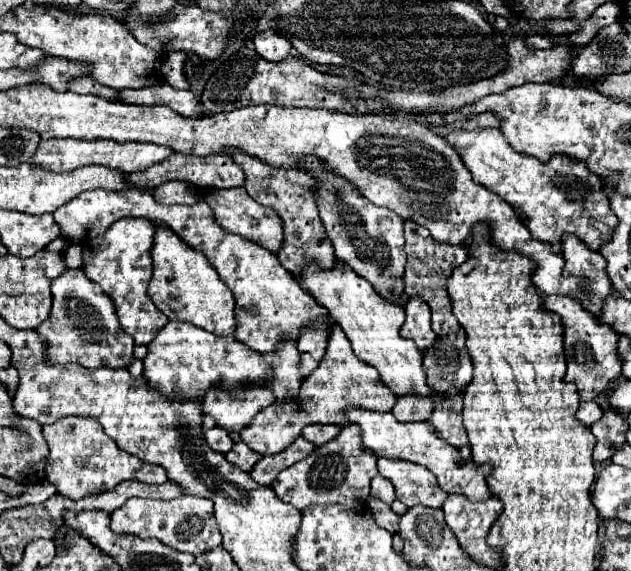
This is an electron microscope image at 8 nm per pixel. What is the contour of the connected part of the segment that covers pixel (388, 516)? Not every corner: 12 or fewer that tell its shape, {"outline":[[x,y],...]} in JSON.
{"outline":[[375,497],[367,499],[375,523],[393,535],[395,551],[403,549],[399,515]]}

